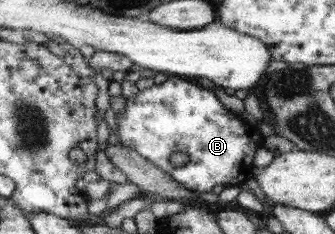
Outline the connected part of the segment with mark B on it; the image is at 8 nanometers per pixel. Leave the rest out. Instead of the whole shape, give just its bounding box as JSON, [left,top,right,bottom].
[115,76,262,192]

